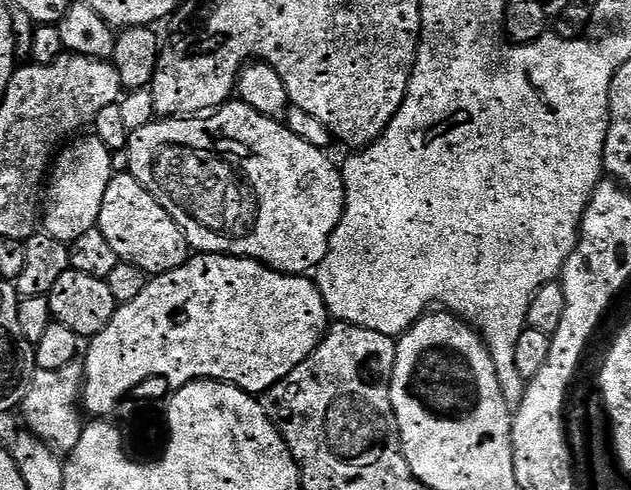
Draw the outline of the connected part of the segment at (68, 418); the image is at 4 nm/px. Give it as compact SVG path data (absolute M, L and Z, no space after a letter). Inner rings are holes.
M80 362L67 365L58 371L47 371L34 378L29 395L23 404L25 419L30 423L32 434L39 436L58 453L68 453L75 449L81 436L83 411L78 406L83 395L83 367Z

